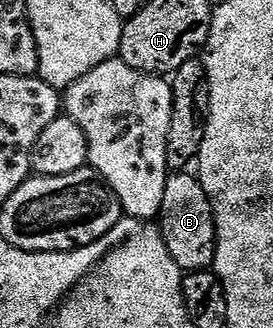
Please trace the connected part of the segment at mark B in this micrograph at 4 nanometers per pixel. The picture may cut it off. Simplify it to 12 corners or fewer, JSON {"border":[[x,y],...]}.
{"border":[[190,171],[166,178],[162,238],[186,273],[213,266],[212,203]]}

